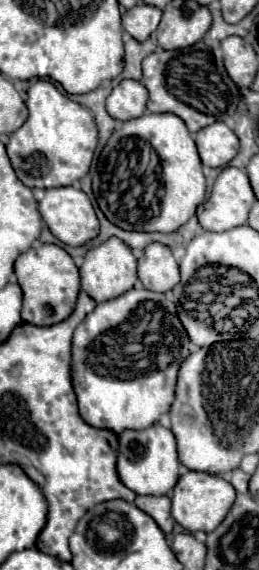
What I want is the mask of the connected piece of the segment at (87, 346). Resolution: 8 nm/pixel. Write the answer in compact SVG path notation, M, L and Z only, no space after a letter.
M131 289L115 299L99 303L75 329L71 347L71 379L79 403L79 413L91 427L121 433L125 429L145 429L169 411L175 395L177 369L189 355L189 337L177 317L173 301L165 293Z

